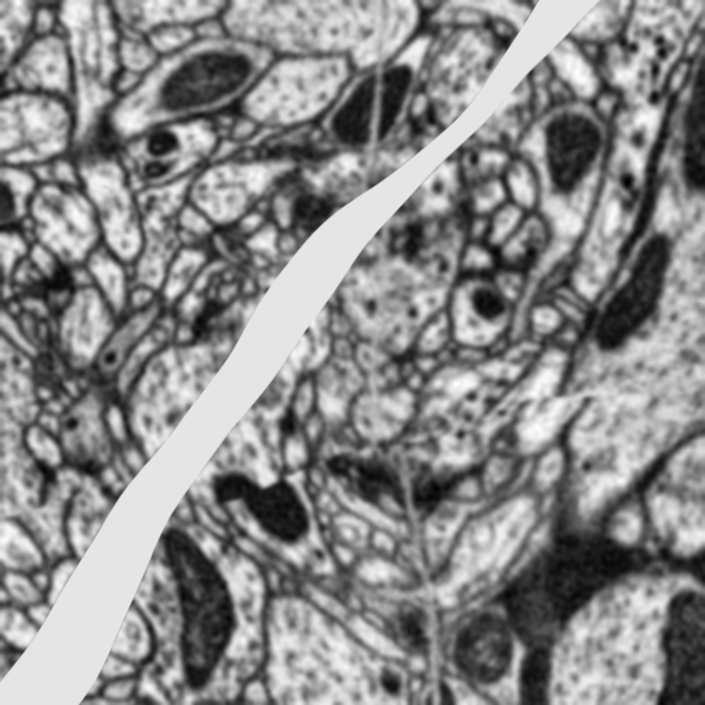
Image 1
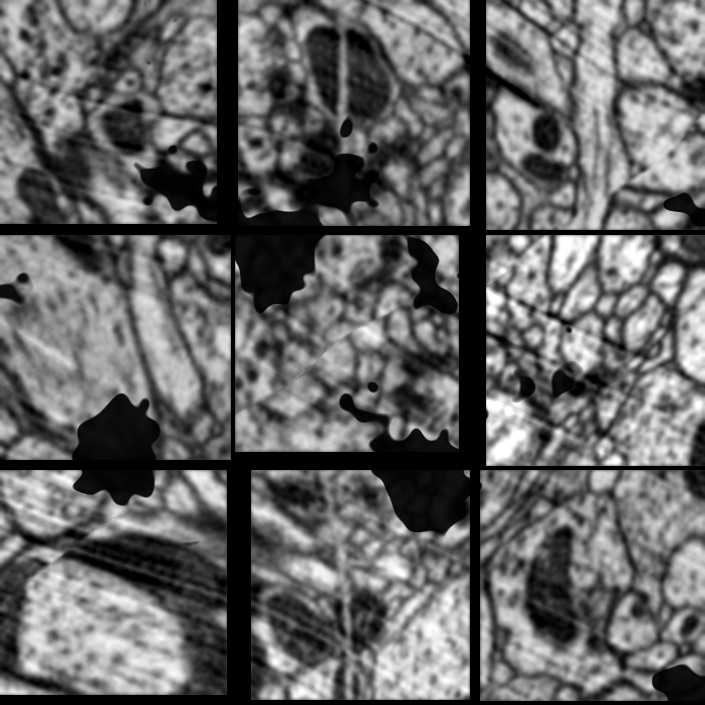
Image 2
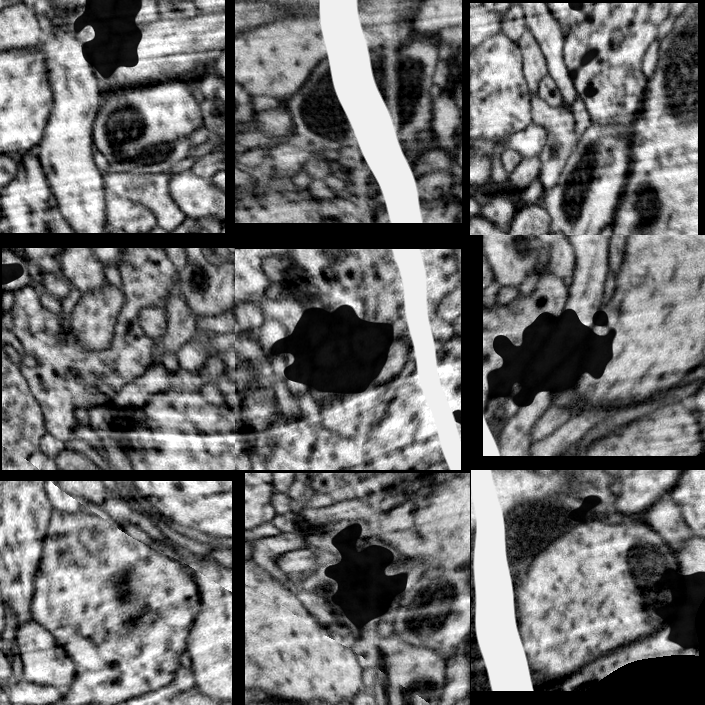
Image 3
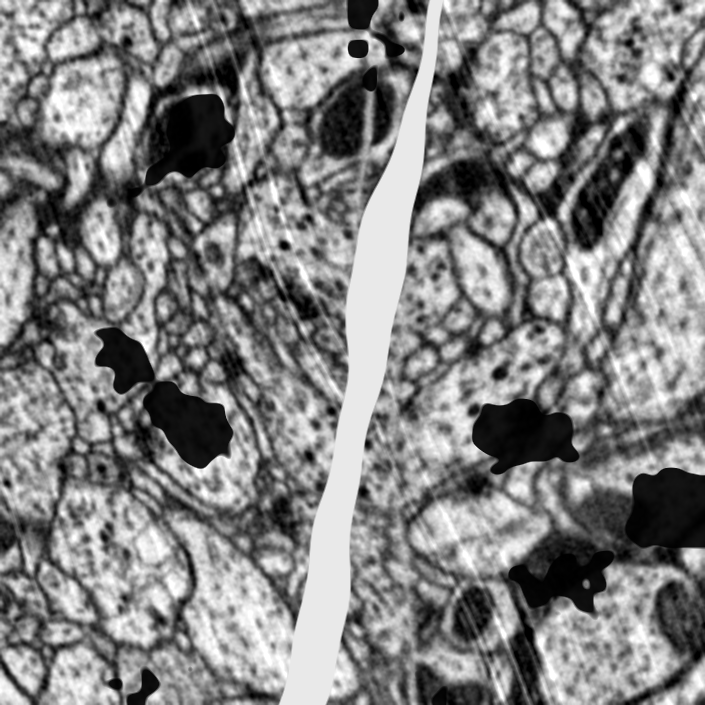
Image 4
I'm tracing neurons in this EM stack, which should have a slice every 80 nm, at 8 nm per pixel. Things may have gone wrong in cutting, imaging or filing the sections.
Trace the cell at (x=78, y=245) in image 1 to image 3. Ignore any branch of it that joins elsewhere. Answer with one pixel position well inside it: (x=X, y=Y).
(x=25, y=203)

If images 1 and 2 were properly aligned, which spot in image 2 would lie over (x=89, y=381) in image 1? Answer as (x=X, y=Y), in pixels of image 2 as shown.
(x=572, y=414)

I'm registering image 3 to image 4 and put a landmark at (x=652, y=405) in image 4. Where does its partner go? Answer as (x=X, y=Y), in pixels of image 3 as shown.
(x=639, y=370)

